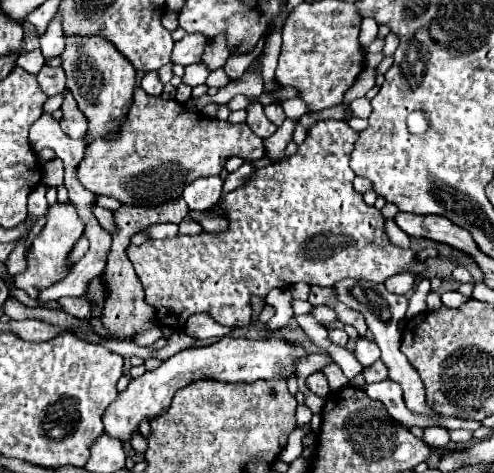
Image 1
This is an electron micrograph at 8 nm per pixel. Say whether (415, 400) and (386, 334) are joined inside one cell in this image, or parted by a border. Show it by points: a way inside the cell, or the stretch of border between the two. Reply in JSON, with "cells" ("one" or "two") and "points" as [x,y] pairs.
{"cells":"one","points":[[403,367]]}

